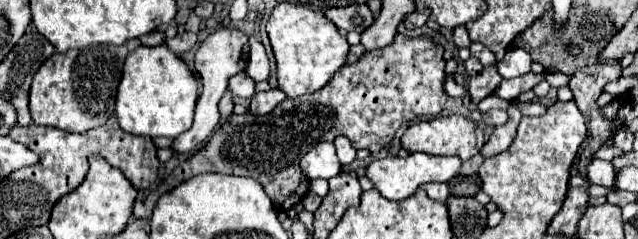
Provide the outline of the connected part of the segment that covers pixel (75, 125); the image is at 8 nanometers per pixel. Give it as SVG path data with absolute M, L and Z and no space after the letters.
M141 40L127 42L123 46L111 46L111 44L101 44L101 46L89 46L83 50L69 50L69 52L55 52L49 56L39 70L33 76L29 92L29 110L31 118L35 124L41 126L53 126L53 128L63 128L67 132L85 132L95 126L105 124L113 112L115 112L115 94L117 86L121 82L121 72L123 72L123 62L125 58L135 50L143 46Z

